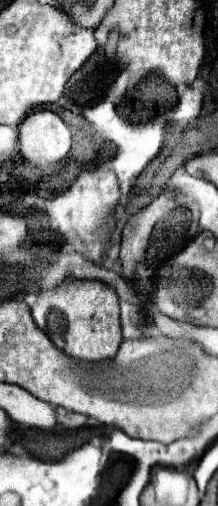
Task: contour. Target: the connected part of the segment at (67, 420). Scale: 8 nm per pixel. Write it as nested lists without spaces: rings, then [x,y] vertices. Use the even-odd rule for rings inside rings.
[[[57,407],[57,423],[61,427],[67,427],[67,429],[77,429],[77,427],[87,425],[87,417],[79,415],[79,413],[71,413],[63,407]]]

